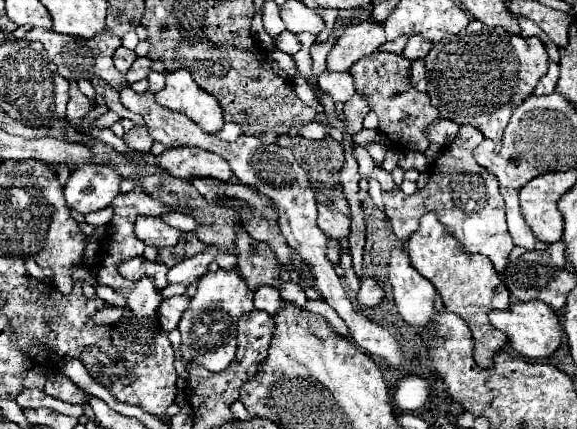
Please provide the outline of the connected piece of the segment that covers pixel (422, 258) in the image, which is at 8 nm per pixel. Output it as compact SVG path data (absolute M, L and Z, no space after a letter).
M427 212L419 220L419 230L409 236L409 240L405 242L405 250L407 250L415 270L419 274L423 274L429 282L433 282L433 286L437 288L437 292L443 298L445 308L449 312L459 314L469 324L473 340L475 340L475 362L481 368L491 366L491 362L493 362L491 358L507 342L507 336L487 320L487 312L491 308L497 308L497 310L509 308L509 292L507 292L505 284L499 280L489 258L479 256L479 254L471 256L469 252L465 252L461 242L455 240L439 224L439 220L433 212Z

